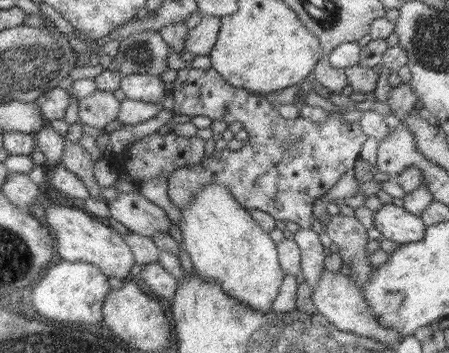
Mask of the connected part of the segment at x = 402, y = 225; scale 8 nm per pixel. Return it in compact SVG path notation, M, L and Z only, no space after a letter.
M390 203L374 213L374 227L382 232L384 238L403 245L422 240L427 226L419 216Z

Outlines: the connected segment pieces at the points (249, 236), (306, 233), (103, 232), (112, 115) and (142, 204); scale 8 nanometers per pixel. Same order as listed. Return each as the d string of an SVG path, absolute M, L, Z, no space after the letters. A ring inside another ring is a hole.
M218 183L204 185L200 193L181 210L179 228L182 230L184 243L182 244L190 255L196 275L202 279L220 281L224 293L231 298L236 298L248 307L265 314L272 309L272 303L278 297L282 279L285 272L279 263L279 254L276 243L253 219L248 209L245 209L234 199L230 189Z
M300 228L294 237L302 254L301 274L312 290L320 281L320 275L322 275L322 269L324 269L324 259L326 258L324 246L320 243L318 235L312 228Z
M57 198L47 203L43 208L46 222L48 222L48 226L52 228L52 234L54 234L53 238L56 240L56 248L58 248L58 254L60 254L62 259L72 262L84 261L97 266L107 277L117 276L123 280L129 279L130 270L135 263L135 258L128 243L125 241L125 237L116 231L116 229L99 222L96 216L91 215L84 209L60 205L57 202Z
M97 88L92 95L79 100L80 122L103 130L106 124L118 117L120 104L113 92Z
M138 190L130 193L120 191L116 199L108 201L108 207L110 207L111 216L127 226L132 233L154 238L154 233L170 232L172 221L166 211L157 204L150 202Z

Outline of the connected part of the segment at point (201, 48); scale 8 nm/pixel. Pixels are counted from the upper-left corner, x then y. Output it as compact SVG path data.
M203 16L201 22L188 31L186 37L186 52L195 55L208 55L218 38L218 31L222 25L221 17Z

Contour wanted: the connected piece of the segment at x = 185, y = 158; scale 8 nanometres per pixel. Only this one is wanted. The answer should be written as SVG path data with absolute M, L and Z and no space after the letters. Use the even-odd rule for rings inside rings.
M154 132L150 136L144 136L136 142L132 142L130 146L124 148L122 154L112 154L109 158L112 168L116 168L118 174L127 174L132 176L128 180L135 182L137 185L144 181L152 180L156 176L166 175L176 169L182 167L190 167L206 158L204 155L204 140L198 135L192 137L182 137L174 132L160 135L159 132Z

